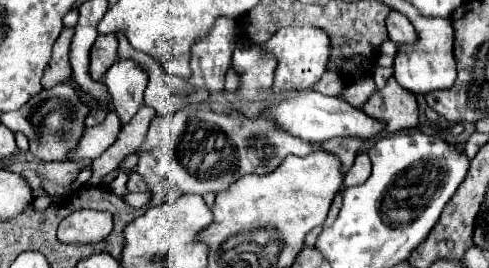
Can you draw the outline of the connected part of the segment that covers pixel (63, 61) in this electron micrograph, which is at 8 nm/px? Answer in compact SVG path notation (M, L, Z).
M63 29L59 33L59 39L53 45L53 57L47 65L47 71L43 75L43 89L51 89L71 77L71 65L69 65L69 45L71 45L73 29Z

